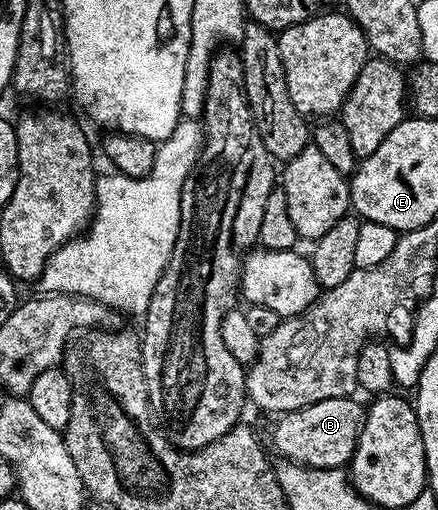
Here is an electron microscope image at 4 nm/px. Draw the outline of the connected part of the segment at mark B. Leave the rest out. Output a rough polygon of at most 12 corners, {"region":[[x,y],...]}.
{"region":[[356,396],[276,418],[286,462],[339,469],[365,421]]}

